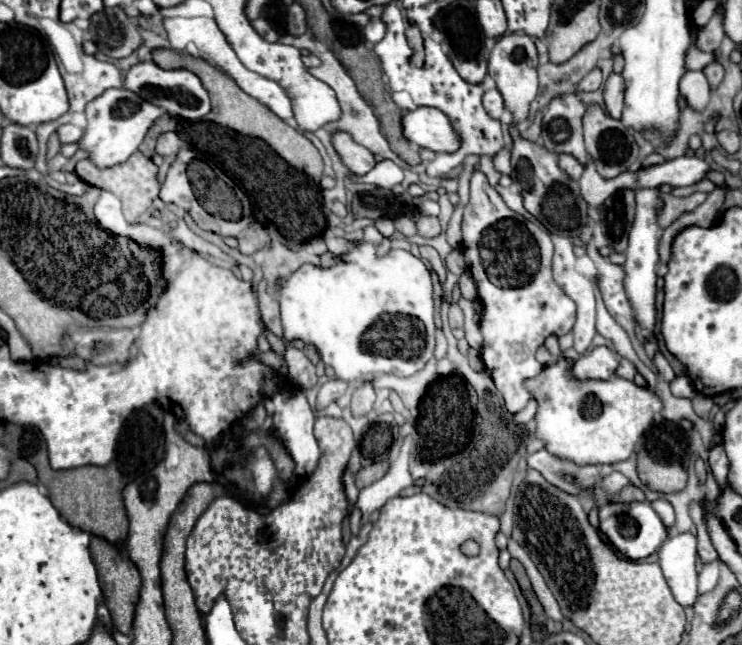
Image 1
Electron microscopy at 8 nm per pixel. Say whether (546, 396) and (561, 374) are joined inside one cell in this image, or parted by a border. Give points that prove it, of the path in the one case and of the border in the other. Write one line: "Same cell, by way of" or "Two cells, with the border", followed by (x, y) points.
Same cell, by way of (553, 384)

